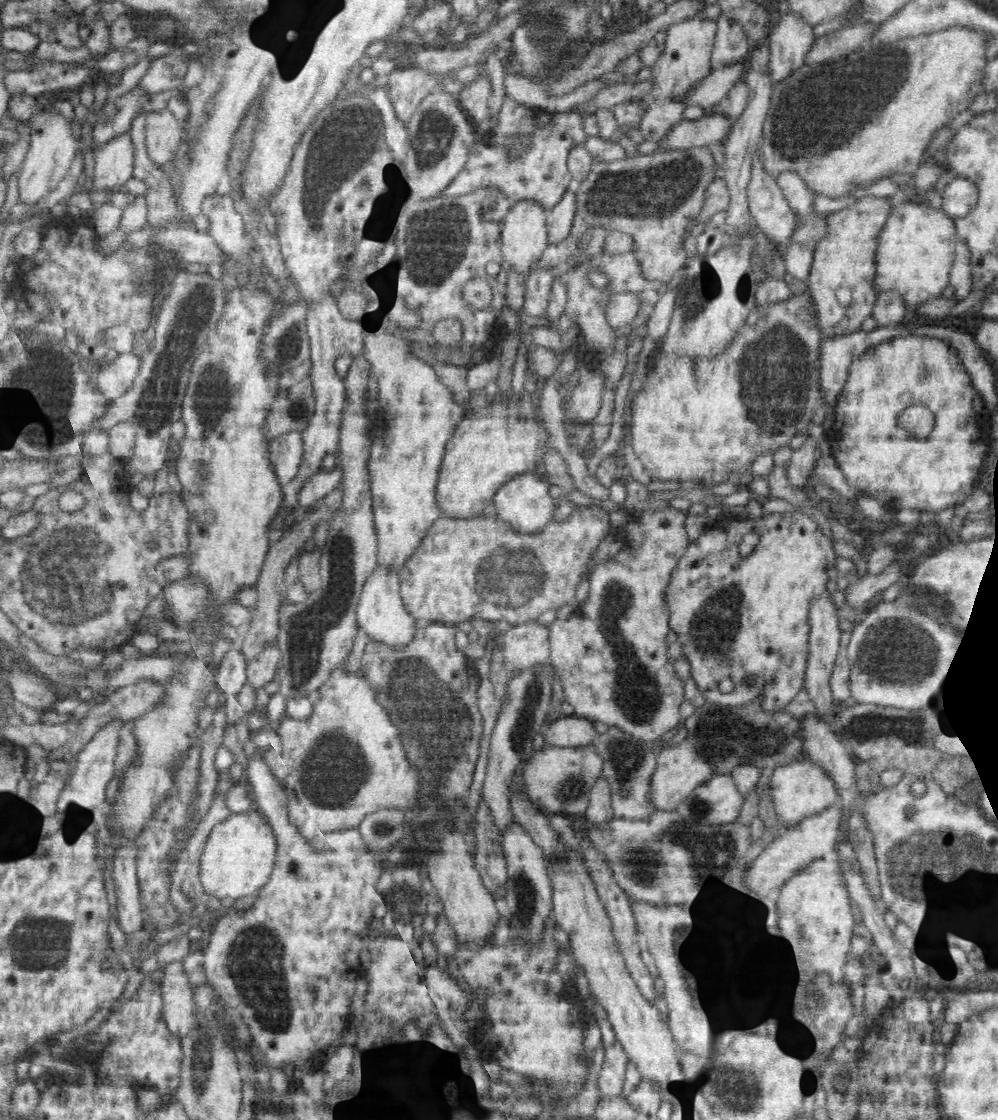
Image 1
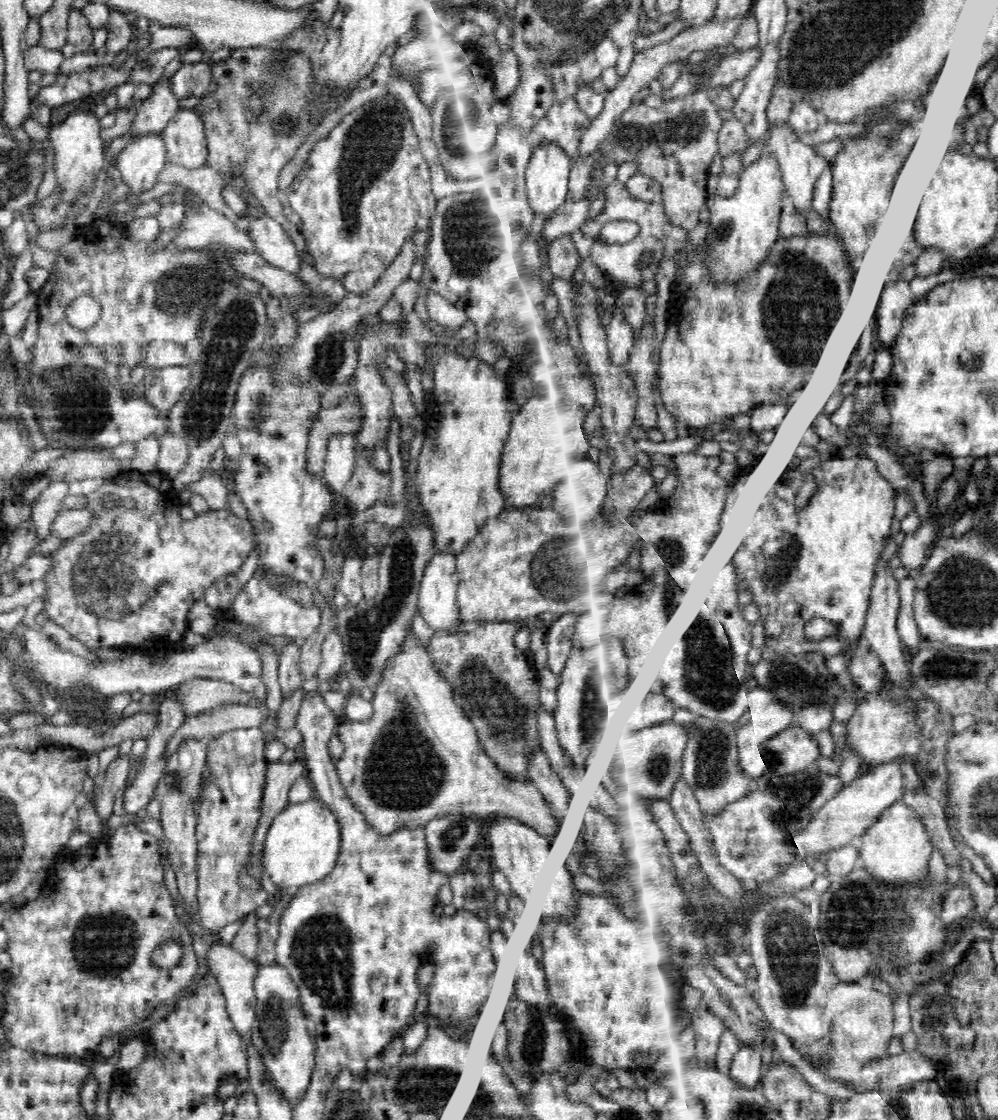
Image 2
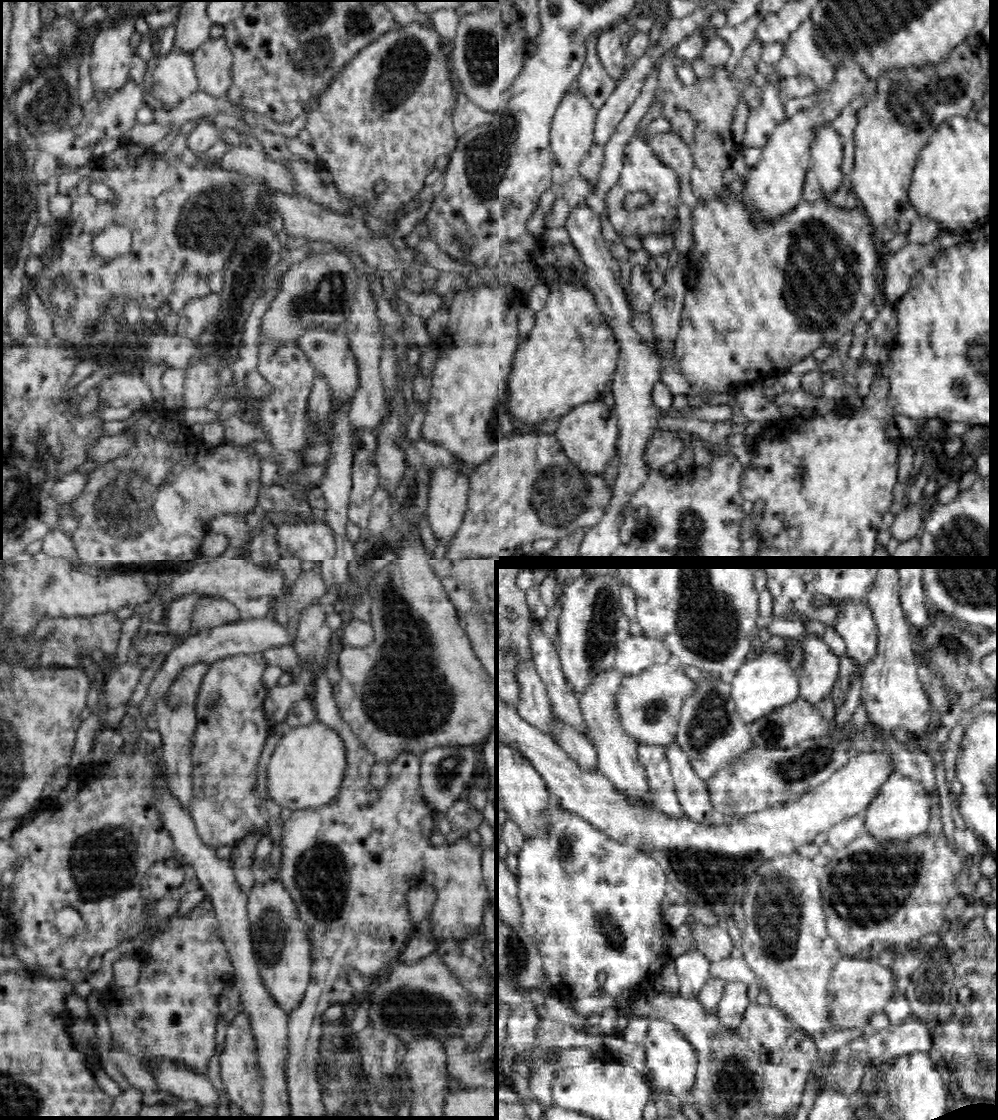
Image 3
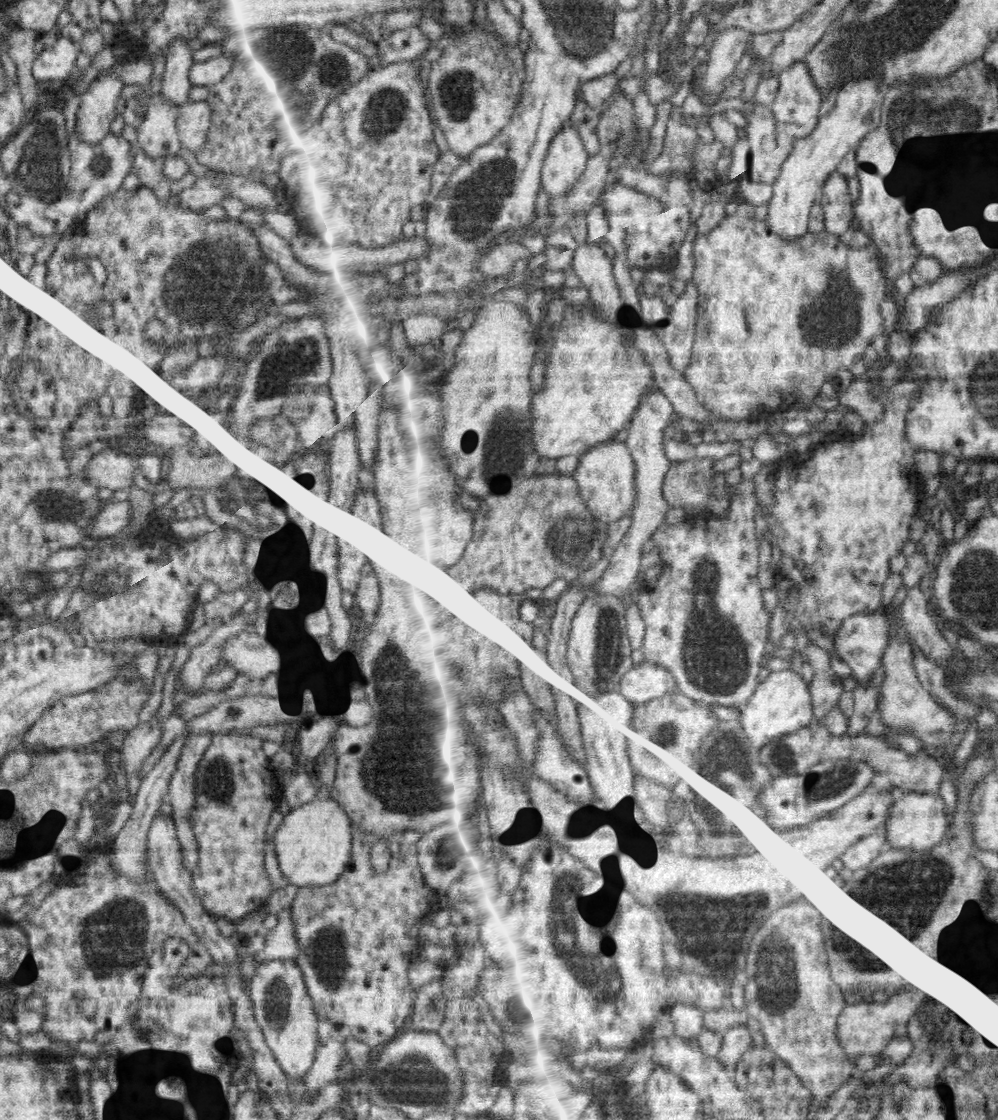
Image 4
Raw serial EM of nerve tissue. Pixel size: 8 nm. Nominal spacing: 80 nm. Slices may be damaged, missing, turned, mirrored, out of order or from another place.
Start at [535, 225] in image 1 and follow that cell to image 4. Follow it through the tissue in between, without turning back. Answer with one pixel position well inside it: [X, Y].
[568, 157]

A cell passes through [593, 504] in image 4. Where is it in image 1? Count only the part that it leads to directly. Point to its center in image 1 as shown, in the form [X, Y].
[523, 502]

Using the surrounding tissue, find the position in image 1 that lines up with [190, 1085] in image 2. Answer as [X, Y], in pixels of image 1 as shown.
[116, 1091]

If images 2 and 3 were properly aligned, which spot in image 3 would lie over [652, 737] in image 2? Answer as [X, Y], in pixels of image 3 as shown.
[644, 683]

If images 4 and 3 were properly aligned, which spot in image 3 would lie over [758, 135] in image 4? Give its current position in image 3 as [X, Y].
[767, 91]

